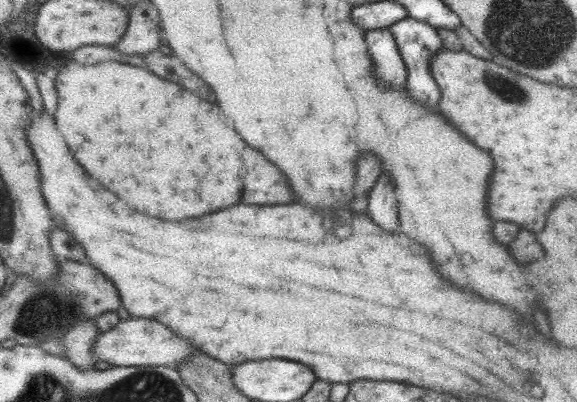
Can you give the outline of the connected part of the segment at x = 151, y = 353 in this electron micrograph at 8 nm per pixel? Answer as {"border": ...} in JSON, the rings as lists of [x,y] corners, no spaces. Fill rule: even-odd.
{"border":[[[131,317],[120,320],[112,329],[99,333],[93,341],[93,357],[112,366],[166,366],[174,368],[184,363],[195,349],[193,345],[174,331],[168,329],[157,318]]]}

